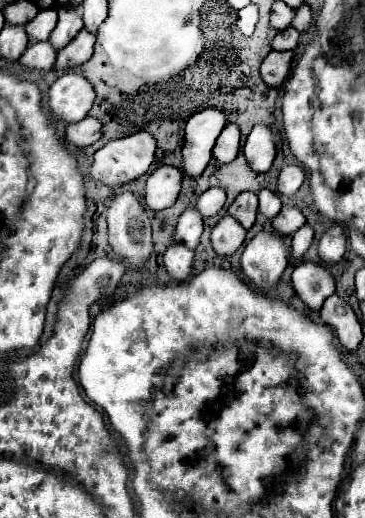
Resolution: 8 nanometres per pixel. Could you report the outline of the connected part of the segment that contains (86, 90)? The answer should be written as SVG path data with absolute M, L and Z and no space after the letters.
M73 72L57 78L49 88L49 108L57 118L65 122L77 122L85 118L93 106L93 100L93 84L85 76Z

